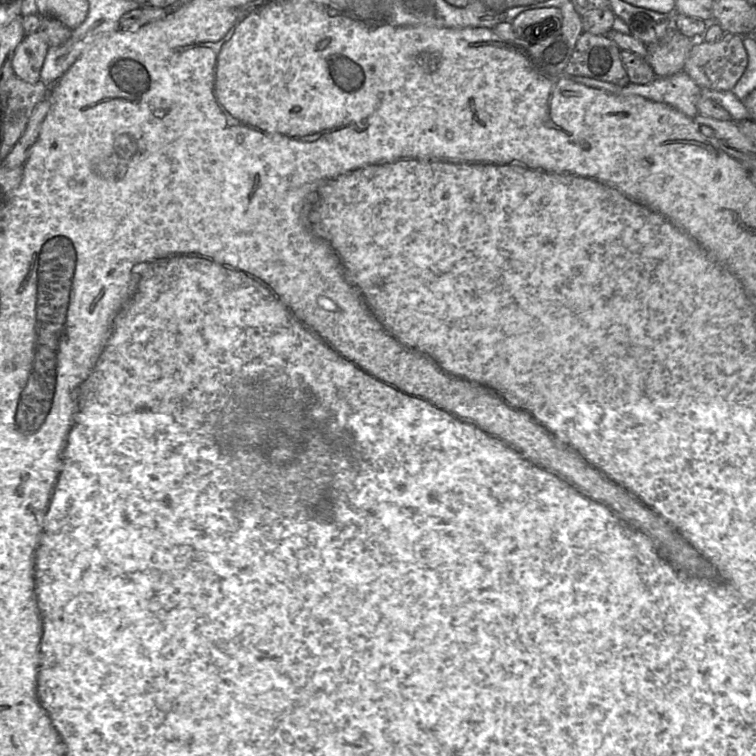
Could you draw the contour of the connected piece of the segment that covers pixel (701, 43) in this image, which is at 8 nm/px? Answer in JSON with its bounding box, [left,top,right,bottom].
[683,33,748,91]

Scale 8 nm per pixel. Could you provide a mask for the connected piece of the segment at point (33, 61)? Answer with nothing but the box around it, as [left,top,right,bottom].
[13,32,49,84]

